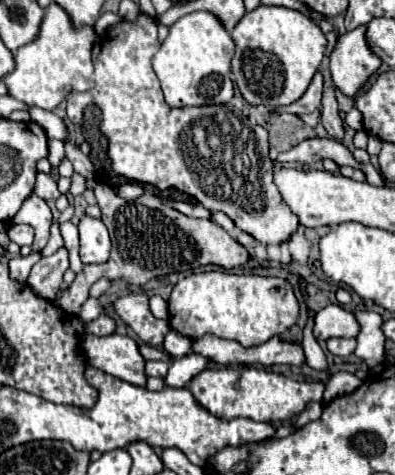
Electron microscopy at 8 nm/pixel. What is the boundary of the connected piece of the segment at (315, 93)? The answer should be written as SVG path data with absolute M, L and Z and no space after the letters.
M317 72L317 74L313 76L307 92L305 92L297 102L293 102L291 106L279 108L279 110L293 112L293 114L297 114L297 116L309 114L309 112L315 112L315 110L321 106L321 98L323 98L323 74Z

